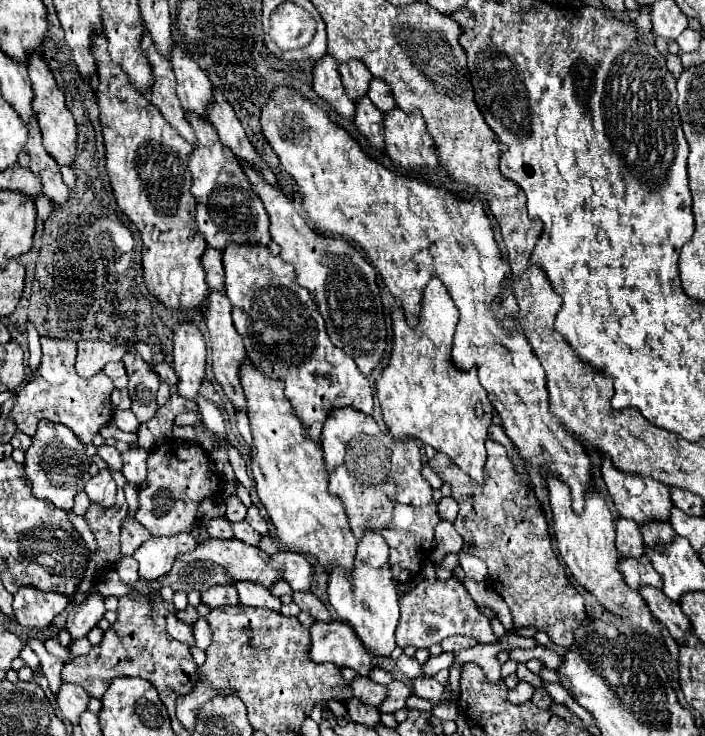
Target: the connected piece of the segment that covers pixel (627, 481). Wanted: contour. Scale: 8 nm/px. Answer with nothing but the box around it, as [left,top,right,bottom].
[602,457,674,527]

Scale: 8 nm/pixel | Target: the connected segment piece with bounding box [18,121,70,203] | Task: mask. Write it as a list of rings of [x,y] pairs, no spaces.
[[[36,121],[28,123],[28,141],[18,155],[18,163],[22,167],[28,167],[40,179],[42,193],[48,199],[52,199],[54,203],[64,203],[68,199],[70,189],[62,181],[62,175],[58,171],[58,163],[44,149]]]

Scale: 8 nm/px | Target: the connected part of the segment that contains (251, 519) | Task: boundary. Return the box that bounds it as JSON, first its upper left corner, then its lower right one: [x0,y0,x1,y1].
[246,505,268,535]

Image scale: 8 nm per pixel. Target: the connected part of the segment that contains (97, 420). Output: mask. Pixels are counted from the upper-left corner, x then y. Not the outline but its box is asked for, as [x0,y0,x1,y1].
[10,337,114,443]

